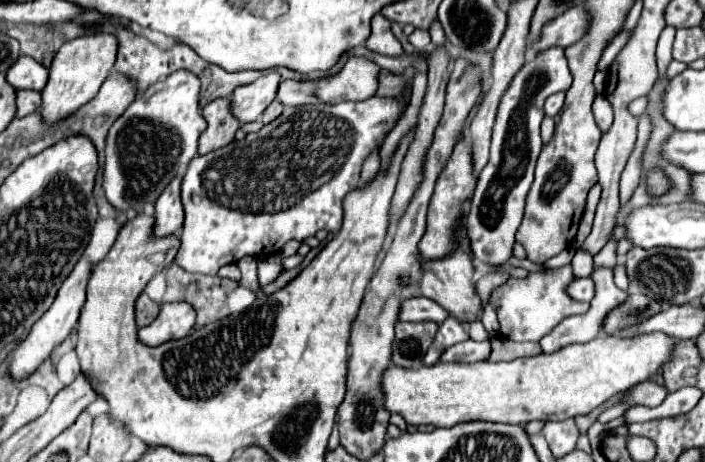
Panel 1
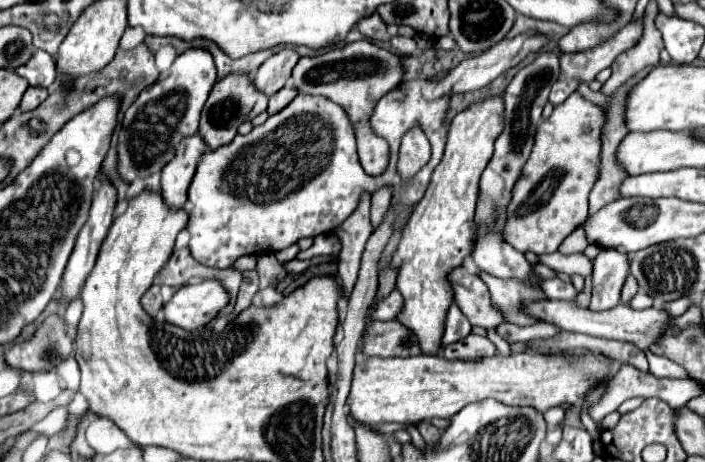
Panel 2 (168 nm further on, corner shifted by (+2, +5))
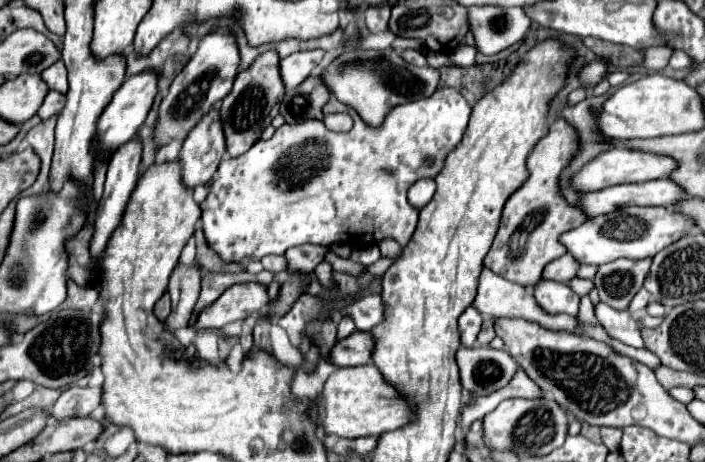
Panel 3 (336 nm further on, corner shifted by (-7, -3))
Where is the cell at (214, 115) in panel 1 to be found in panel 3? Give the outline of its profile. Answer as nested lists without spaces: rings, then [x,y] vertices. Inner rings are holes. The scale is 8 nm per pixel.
[[[266,50],[262,56],[258,56],[258,60],[254,60],[254,64],[250,64],[250,68],[238,72],[230,94],[222,100],[220,114],[226,134],[226,150],[234,158],[252,148],[252,144],[260,140],[262,130],[270,126],[272,118],[278,114],[278,106],[282,102],[282,96],[286,94],[282,76],[278,72],[278,62],[280,62],[278,52]]]

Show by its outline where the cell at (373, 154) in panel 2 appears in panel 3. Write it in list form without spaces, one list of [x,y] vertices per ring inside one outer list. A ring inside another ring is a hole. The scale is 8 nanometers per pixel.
[[[392,48],[376,52],[376,50],[354,50],[344,52],[336,60],[332,60],[328,66],[322,68],[322,80],[332,90],[332,94],[356,108],[356,112],[366,120],[370,126],[382,124],[384,116],[396,106],[410,100],[432,96],[440,82],[440,70],[432,66],[410,66],[404,62]]]

